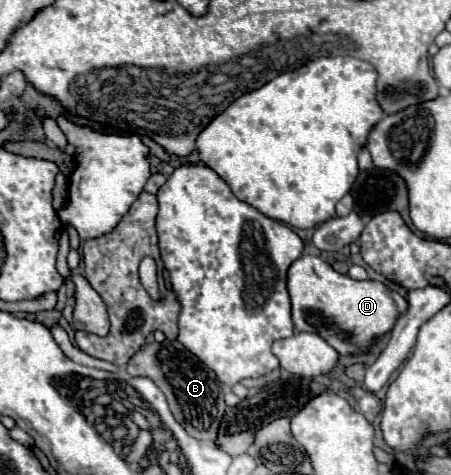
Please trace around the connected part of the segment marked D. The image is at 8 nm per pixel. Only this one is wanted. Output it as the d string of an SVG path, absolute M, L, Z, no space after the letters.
M304 255L288 269L288 293L292 299L292 321L298 331L322 335L340 355L368 353L376 339L390 333L408 301L398 291L380 281L356 281L350 275L334 271L326 261Z

